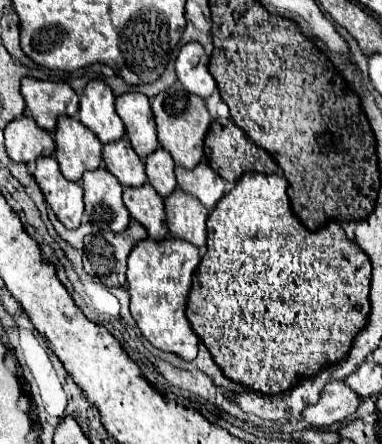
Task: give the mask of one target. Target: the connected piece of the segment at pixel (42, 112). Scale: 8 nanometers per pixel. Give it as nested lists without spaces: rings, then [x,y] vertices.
[[[23,78],[21,94],[33,120],[47,132],[55,130],[57,116],[75,116],[79,112],[79,96],[67,82]]]

